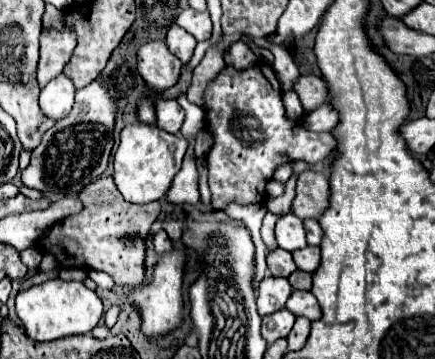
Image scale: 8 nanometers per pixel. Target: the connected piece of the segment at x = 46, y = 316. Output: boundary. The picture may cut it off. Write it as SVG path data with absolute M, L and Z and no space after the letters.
M49 279L17 295L17 315L33 341L55 341L69 335L89 333L103 315L103 303L81 281Z

